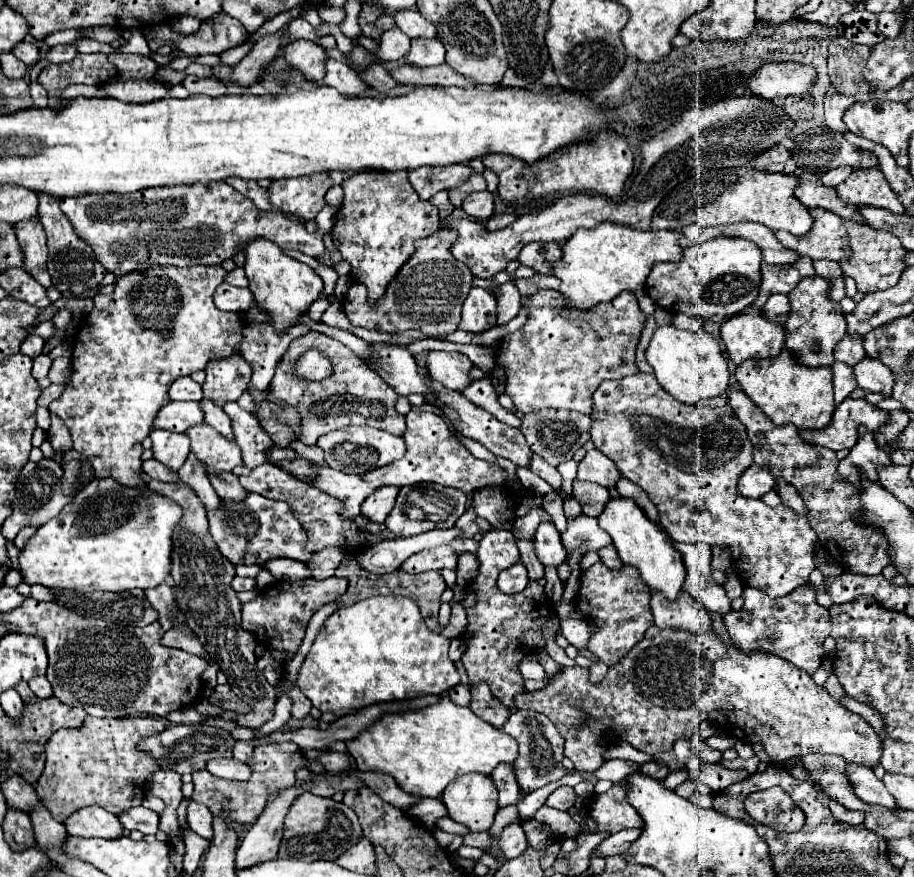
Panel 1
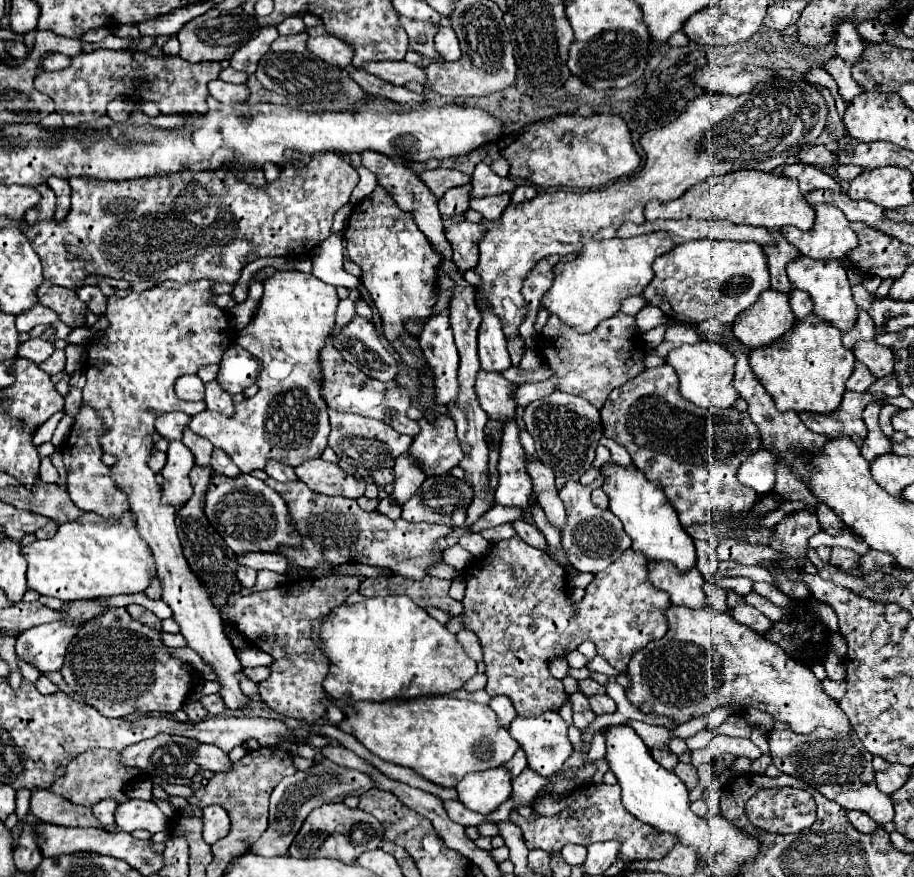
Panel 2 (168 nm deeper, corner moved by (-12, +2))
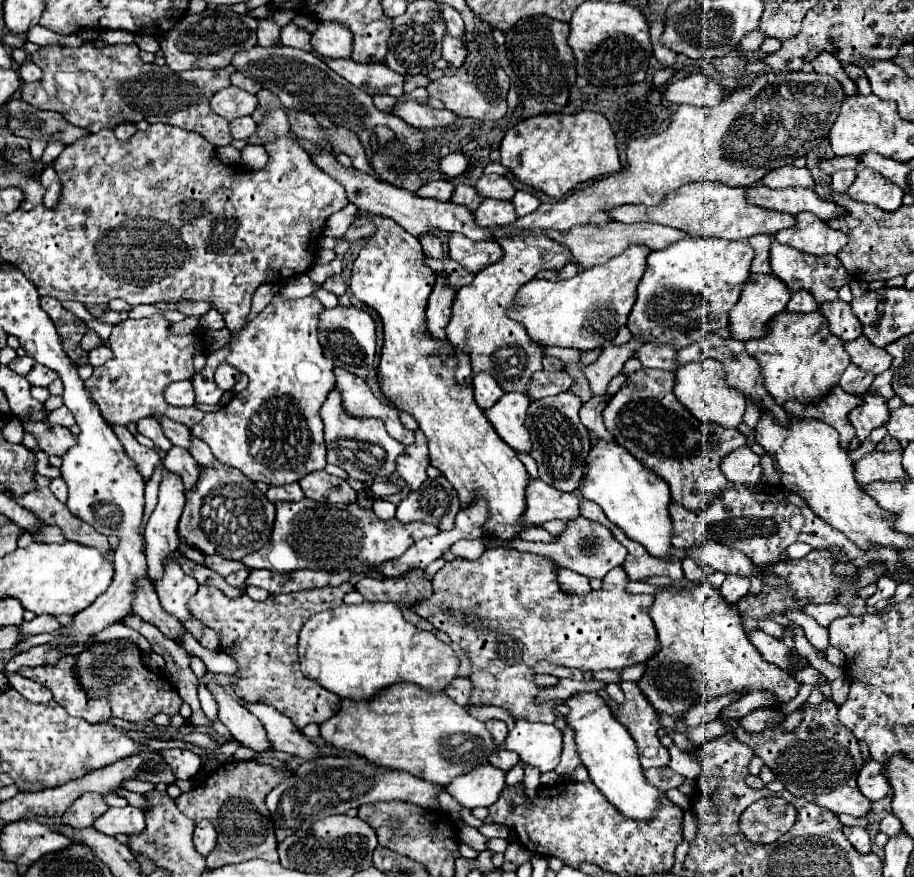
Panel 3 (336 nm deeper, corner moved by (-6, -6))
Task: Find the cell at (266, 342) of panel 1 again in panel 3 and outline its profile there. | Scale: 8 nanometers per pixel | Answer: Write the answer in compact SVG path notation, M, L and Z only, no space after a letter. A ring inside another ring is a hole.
M319 288L319 290L317 290L313 296L317 296L325 308L337 308L337 306L339 306L339 300L337 300L337 296L335 296L333 292L327 292L327 290L323 290L323 288Z

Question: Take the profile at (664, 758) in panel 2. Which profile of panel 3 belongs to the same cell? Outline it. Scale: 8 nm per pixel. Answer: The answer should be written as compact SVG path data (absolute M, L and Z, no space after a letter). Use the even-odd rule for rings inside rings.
M621 682L621 690L625 694L625 700L623 704L619 704L613 716L621 724L625 724L629 734L635 738L639 746L641 766L645 770L669 766L669 752L661 746L657 738L657 730L659 730L657 712L651 708L651 704L641 694L635 682Z

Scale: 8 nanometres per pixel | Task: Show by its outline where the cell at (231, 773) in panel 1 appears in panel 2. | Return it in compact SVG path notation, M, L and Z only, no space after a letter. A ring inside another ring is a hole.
M201 744L199 748L195 748L195 762L199 762L199 768L211 770L211 772L229 770L233 764L223 750L211 744Z

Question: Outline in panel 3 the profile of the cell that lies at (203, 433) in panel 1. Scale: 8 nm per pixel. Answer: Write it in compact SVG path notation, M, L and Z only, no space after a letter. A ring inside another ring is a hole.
M277 294L265 306L265 310L259 312L255 320L249 322L231 342L231 354L227 356L227 362L249 376L249 386L241 394L237 394L231 404L223 406L217 412L205 414L205 418L191 428L191 434L209 444L213 456L221 464L241 470L253 482L261 480L265 484L283 486L299 482L305 474L323 470L327 464L319 408L325 402L327 394L335 388L335 378L333 362L323 356L323 348L317 338L321 312L323 304L315 296L289 300Z

